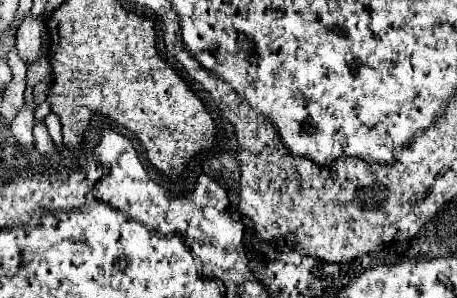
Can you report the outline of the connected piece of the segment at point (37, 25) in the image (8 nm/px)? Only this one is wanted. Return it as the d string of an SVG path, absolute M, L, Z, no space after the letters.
M27 15L17 29L17 51L25 63L33 63L41 49L41 19Z

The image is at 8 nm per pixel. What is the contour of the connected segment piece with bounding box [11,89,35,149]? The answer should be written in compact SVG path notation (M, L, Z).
M25 89L25 109L19 113L19 117L15 117L15 121L11 123L11 133L15 135L15 139L19 141L21 147L31 149L33 147L33 91Z

